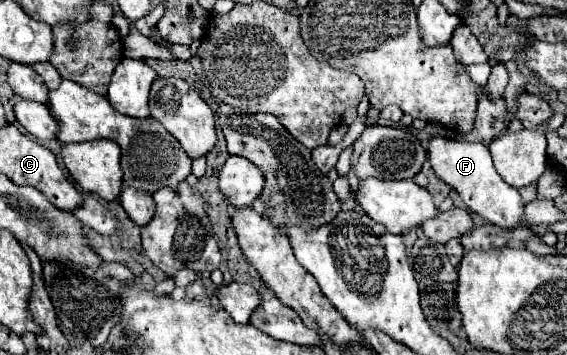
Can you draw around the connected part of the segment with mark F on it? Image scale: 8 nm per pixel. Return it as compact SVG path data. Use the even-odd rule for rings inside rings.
M441 136L432 137L427 147L428 160L431 160L431 166L435 170L435 174L447 182L449 186L453 186L459 196L463 198L463 202L467 204L469 210L477 212L479 216L483 216L487 222L503 228L503 230L511 230L517 226L525 226L527 230L531 230L535 236L543 236L547 232L551 232L551 224L529 224L525 222L525 212L523 212L523 198L519 194L517 188L509 186L495 170L489 148L485 144L477 144L477 142L459 142L459 140L447 140Z

